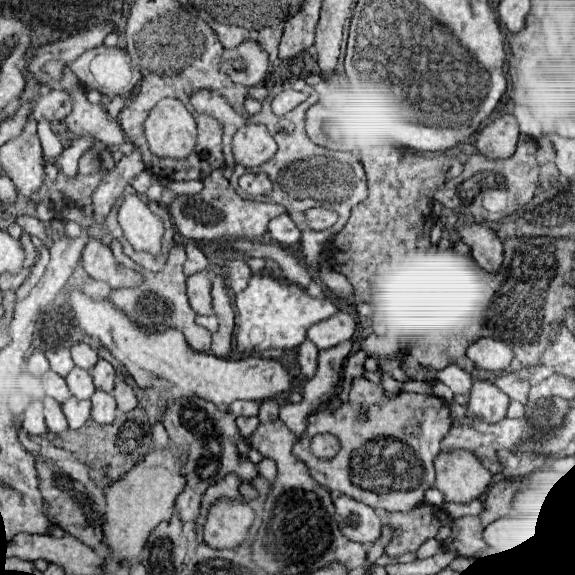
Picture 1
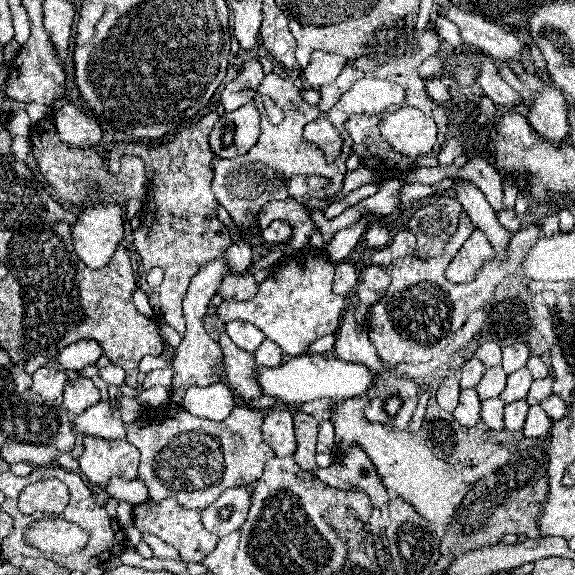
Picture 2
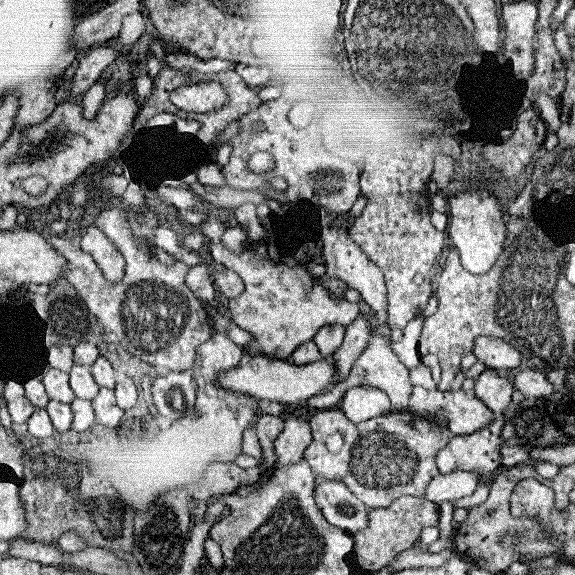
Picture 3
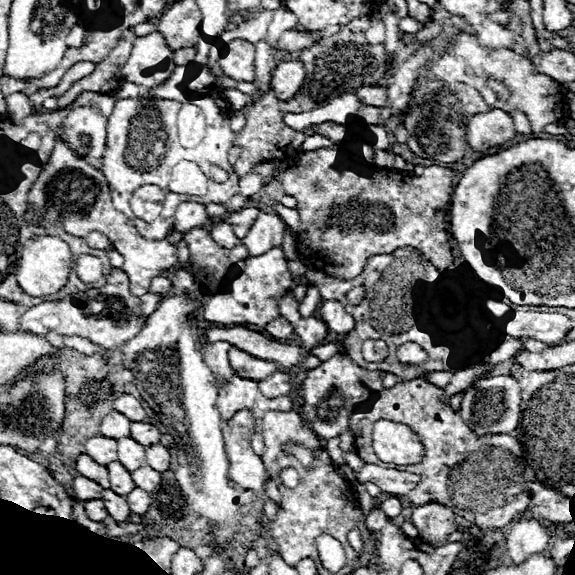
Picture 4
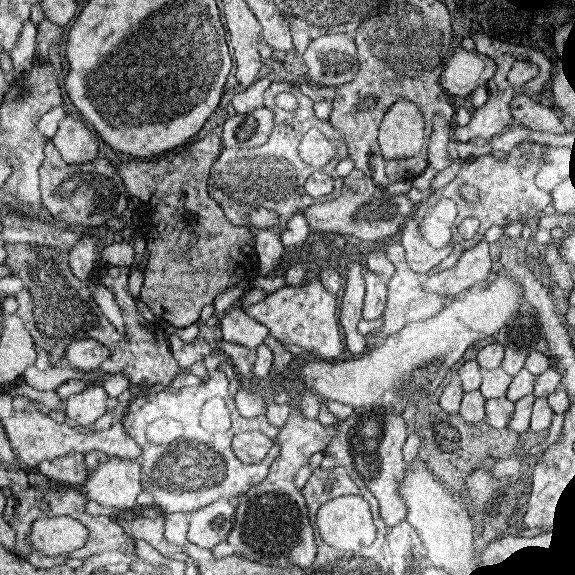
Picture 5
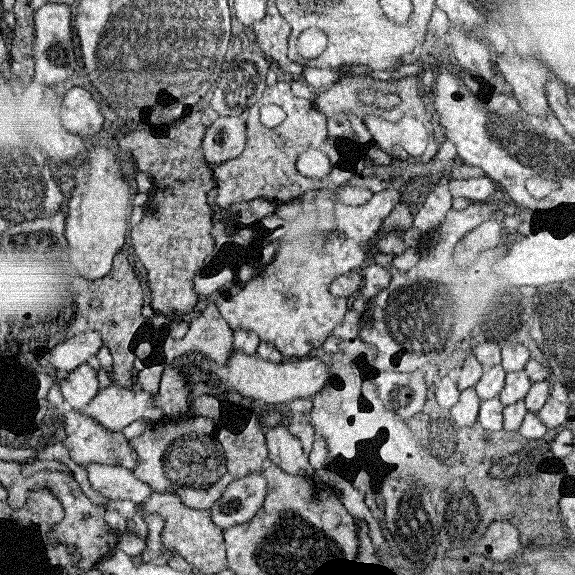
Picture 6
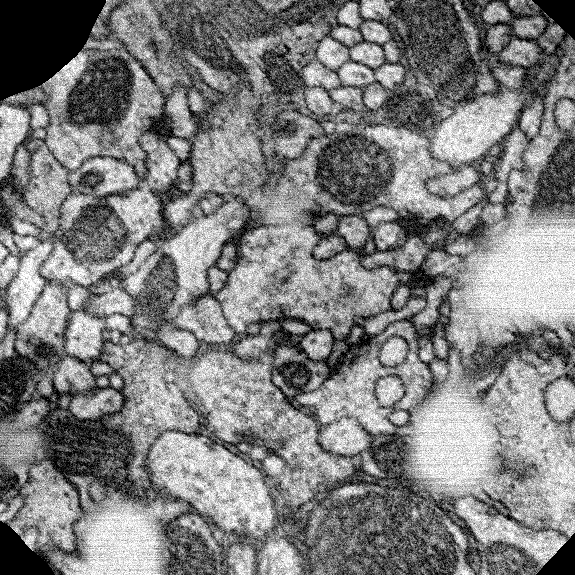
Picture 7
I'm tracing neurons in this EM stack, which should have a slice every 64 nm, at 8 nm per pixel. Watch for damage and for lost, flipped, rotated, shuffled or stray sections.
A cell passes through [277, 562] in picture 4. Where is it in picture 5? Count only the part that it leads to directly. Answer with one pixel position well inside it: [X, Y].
[569, 196]

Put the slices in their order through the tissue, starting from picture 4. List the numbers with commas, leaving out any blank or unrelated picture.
4, 5, 1, 2, 3, 6, 7

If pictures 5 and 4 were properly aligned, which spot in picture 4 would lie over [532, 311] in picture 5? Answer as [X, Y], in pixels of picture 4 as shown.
[188, 512]

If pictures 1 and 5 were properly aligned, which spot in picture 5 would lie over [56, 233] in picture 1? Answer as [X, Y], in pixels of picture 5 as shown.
[518, 233]

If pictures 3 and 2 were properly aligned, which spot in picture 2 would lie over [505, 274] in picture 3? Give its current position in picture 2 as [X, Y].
[69, 274]

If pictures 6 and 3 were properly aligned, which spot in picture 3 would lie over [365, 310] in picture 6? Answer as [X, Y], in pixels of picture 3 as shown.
[209, 310]

